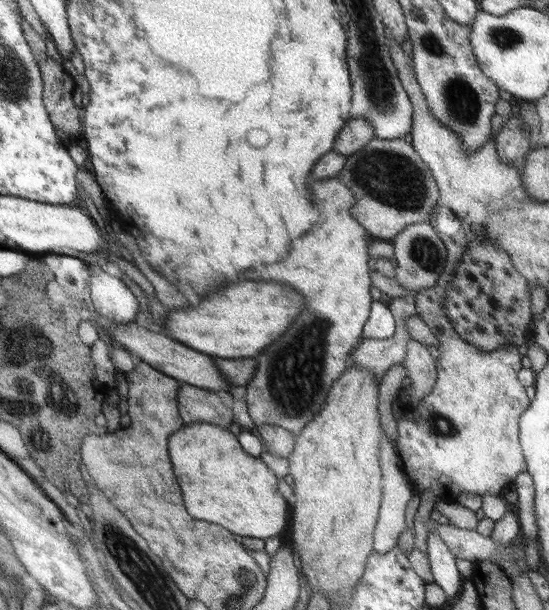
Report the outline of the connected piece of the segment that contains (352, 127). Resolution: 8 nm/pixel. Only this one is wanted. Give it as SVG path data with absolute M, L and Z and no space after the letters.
M352 117L337 136L332 150L347 157L364 148L372 139L375 139L372 125L365 118Z

